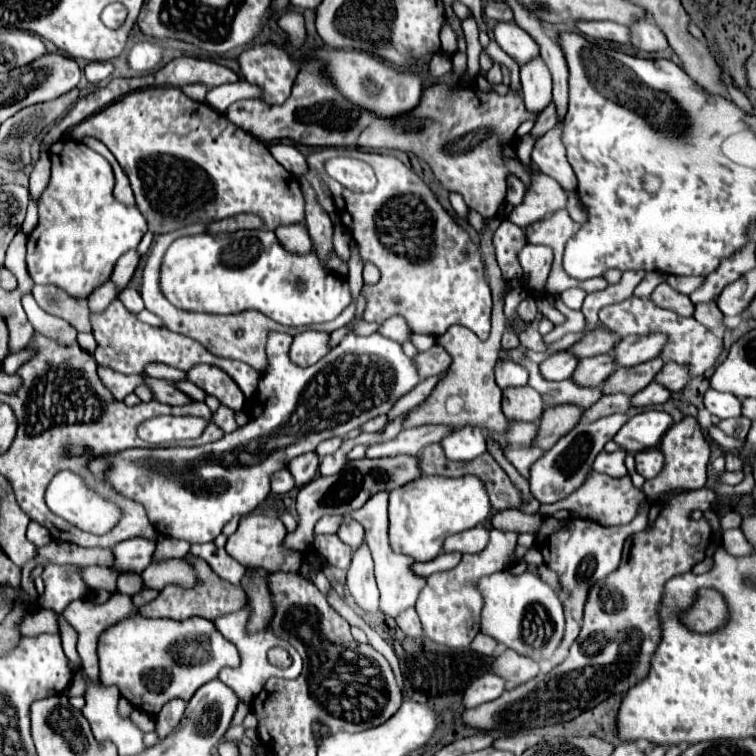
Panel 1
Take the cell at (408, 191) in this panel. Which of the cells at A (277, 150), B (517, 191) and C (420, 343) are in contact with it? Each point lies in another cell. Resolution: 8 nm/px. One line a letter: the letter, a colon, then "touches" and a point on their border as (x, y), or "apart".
A: touches (308, 167)
B: apart
C: touches (424, 333)

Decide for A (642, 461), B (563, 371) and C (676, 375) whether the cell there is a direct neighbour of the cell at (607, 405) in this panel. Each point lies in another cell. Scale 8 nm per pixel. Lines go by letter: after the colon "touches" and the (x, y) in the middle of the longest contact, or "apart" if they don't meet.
A: apart
B: apart
C: apart

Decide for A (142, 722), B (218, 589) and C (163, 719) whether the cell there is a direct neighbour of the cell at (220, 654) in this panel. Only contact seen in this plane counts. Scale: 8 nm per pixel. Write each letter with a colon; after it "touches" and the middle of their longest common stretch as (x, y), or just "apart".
A: touches (144, 710)
B: touches (174, 618)
C: touches (170, 700)

